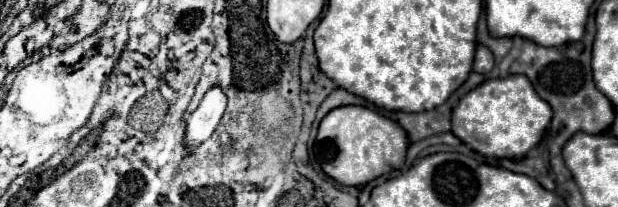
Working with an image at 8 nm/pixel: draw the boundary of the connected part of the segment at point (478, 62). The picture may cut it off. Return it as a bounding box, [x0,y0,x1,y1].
[472,45,494,73]

